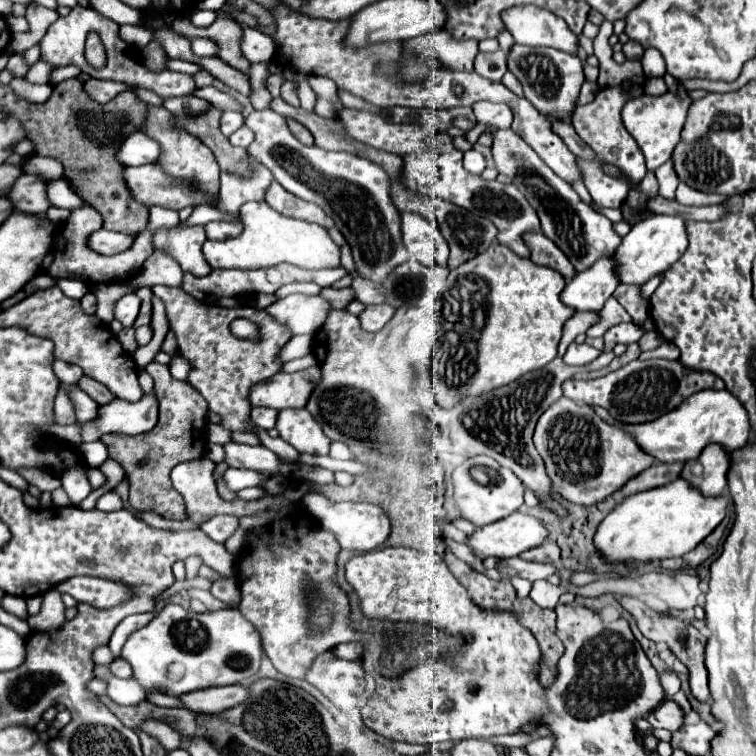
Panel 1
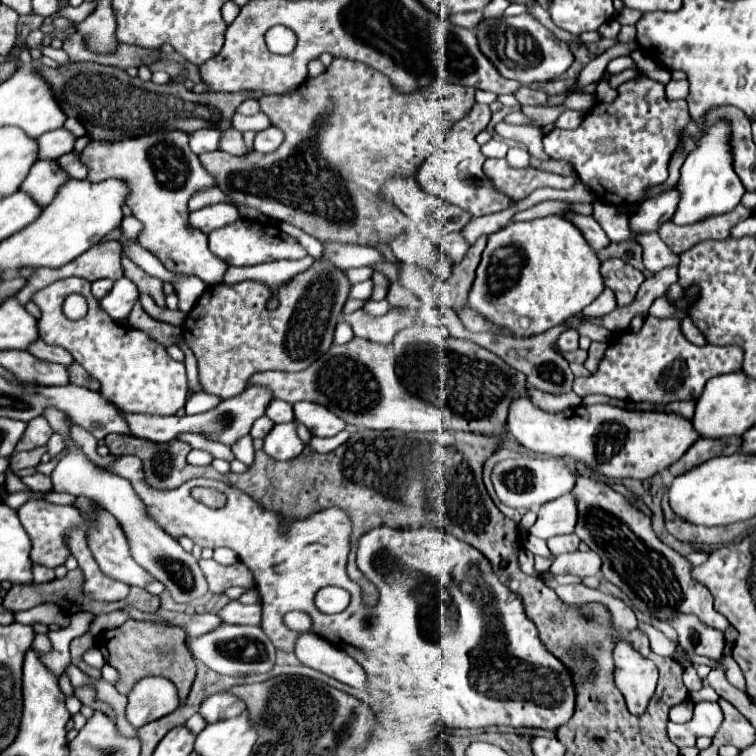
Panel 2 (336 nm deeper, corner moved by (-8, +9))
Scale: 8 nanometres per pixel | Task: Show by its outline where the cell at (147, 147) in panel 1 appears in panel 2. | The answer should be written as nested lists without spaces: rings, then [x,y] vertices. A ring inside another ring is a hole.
[[[209,128],[209,130],[197,130],[189,136],[191,150],[195,154],[205,154],[205,152],[215,152],[219,148],[219,140],[223,136],[223,130],[219,128]]]

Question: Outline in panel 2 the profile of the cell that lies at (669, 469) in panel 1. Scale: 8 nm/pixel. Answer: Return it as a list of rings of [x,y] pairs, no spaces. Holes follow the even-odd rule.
[[[729,436],[729,438],[699,438],[675,464],[671,464],[669,472],[673,476],[685,474],[687,470],[703,464],[705,460],[711,460],[715,456],[731,456],[741,450],[743,438],[741,436]]]

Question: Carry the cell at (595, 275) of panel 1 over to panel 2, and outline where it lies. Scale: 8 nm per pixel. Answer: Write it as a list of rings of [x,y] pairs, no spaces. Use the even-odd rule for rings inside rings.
[[[677,184],[649,200],[645,200],[639,206],[639,212],[631,216],[631,228],[635,232],[653,232],[659,230],[659,226],[669,220],[679,204],[679,190]]]

